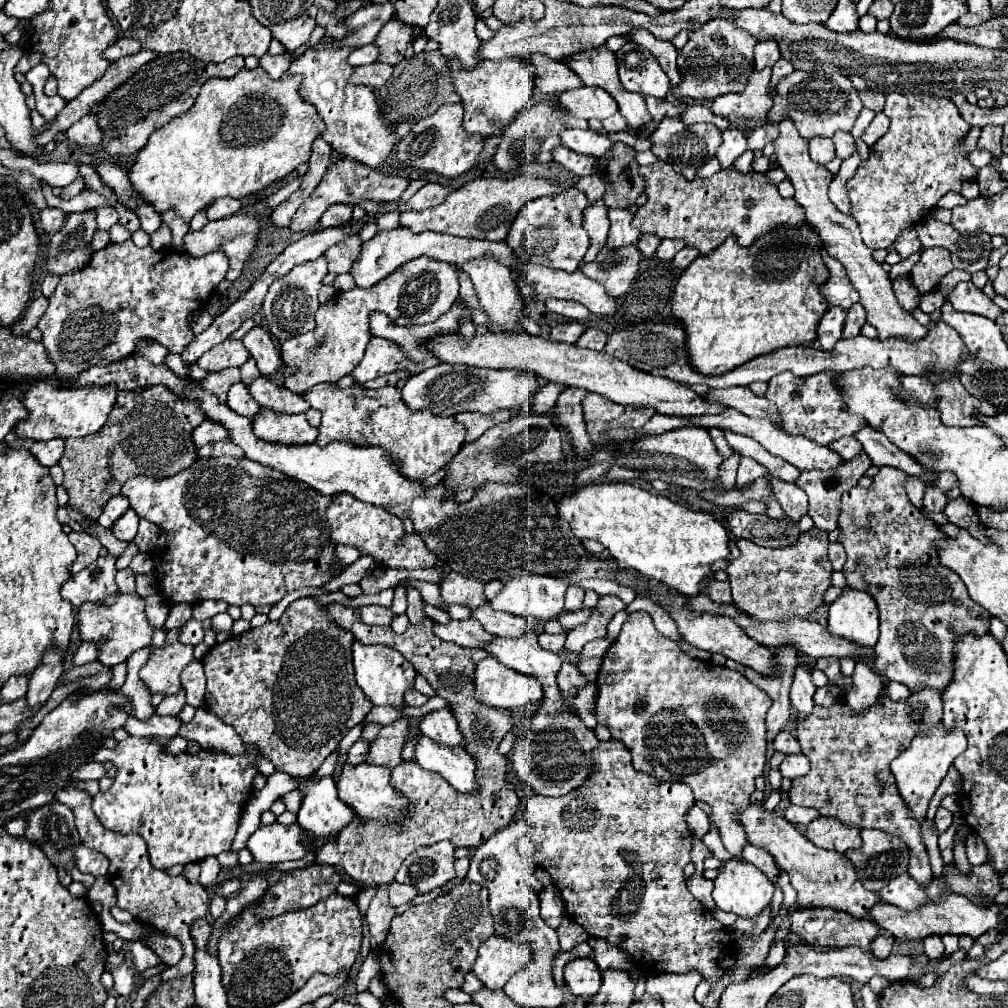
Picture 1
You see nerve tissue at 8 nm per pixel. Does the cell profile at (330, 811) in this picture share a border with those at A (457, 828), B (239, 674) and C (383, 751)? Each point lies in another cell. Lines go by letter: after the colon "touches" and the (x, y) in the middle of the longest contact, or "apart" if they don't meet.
A: touches (338, 831)
B: touches (304, 776)
C: apart

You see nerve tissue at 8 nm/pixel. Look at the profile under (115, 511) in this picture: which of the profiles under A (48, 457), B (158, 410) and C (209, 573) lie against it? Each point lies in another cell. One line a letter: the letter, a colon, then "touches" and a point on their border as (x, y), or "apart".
A: apart
B: touches (106, 502)
C: touches (126, 498)

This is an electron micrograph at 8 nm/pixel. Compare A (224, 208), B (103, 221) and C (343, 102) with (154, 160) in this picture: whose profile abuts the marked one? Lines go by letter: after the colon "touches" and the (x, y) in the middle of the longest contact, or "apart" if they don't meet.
A: touches (222, 197)
B: apart
C: touches (308, 101)

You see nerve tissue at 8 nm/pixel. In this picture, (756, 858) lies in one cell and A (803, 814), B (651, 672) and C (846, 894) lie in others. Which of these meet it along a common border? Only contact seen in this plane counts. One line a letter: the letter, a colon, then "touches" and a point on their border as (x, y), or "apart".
A: apart
B: touches (741, 848)
C: touches (765, 850)

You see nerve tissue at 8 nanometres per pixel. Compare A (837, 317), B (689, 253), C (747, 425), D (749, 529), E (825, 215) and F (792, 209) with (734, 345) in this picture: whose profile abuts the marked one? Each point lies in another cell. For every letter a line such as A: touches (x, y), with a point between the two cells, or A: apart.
A: touches (818, 324)
B: touches (691, 262)
C: apart
D: apart
E: touches (816, 232)
F: touches (754, 241)

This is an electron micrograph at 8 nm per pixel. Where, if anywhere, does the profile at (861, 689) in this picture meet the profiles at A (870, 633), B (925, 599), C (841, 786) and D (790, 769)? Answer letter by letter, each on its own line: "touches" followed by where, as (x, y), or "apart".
A: apart
B: touches (877, 672)
C: touches (862, 707)
D: apart

